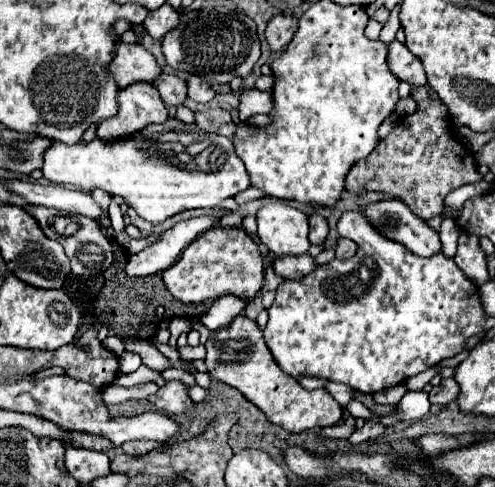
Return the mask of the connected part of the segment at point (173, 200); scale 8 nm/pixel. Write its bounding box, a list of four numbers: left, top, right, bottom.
[41,118,249,224]

